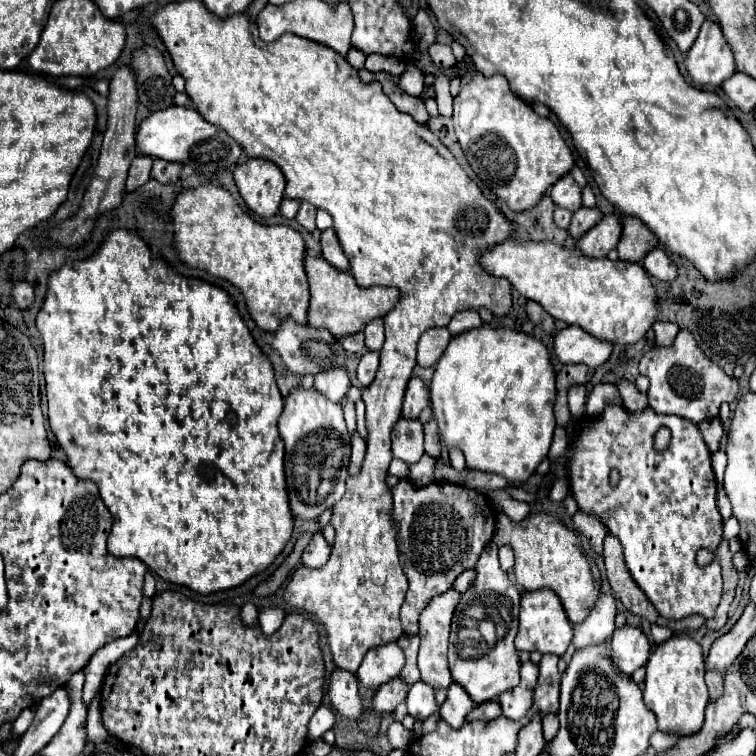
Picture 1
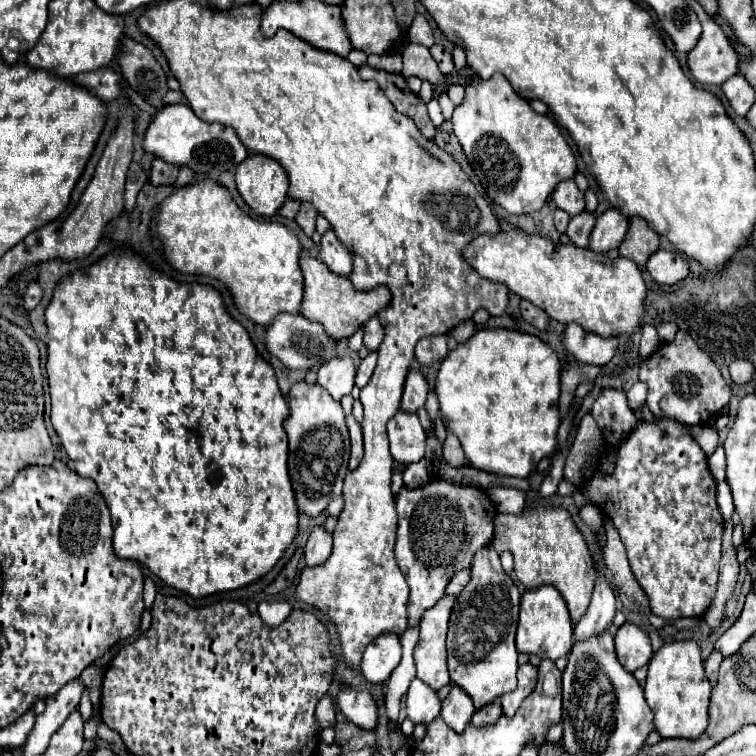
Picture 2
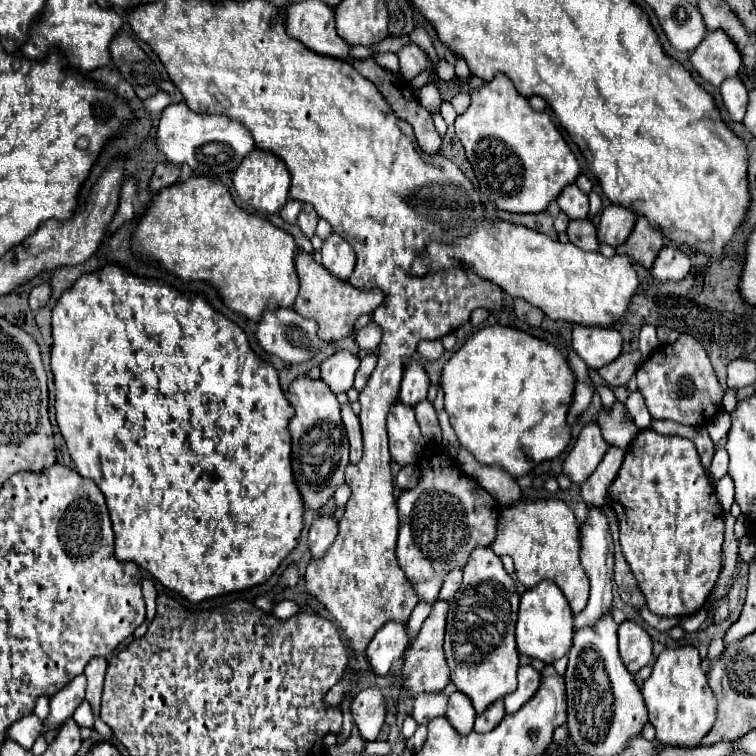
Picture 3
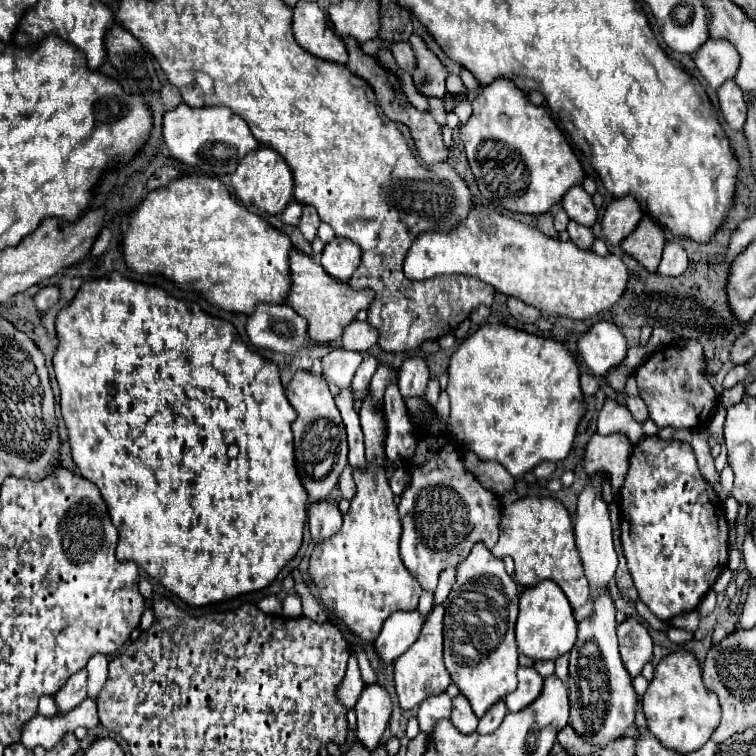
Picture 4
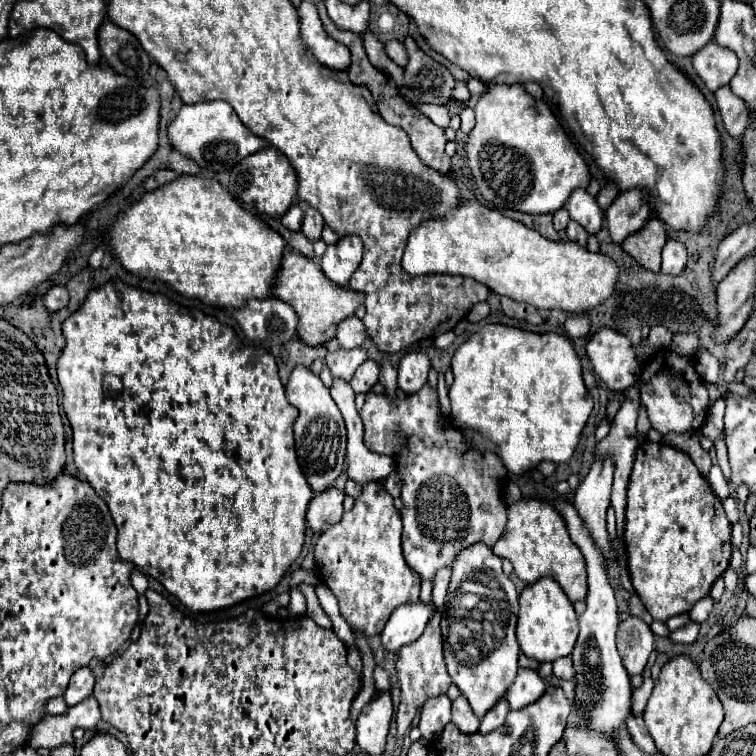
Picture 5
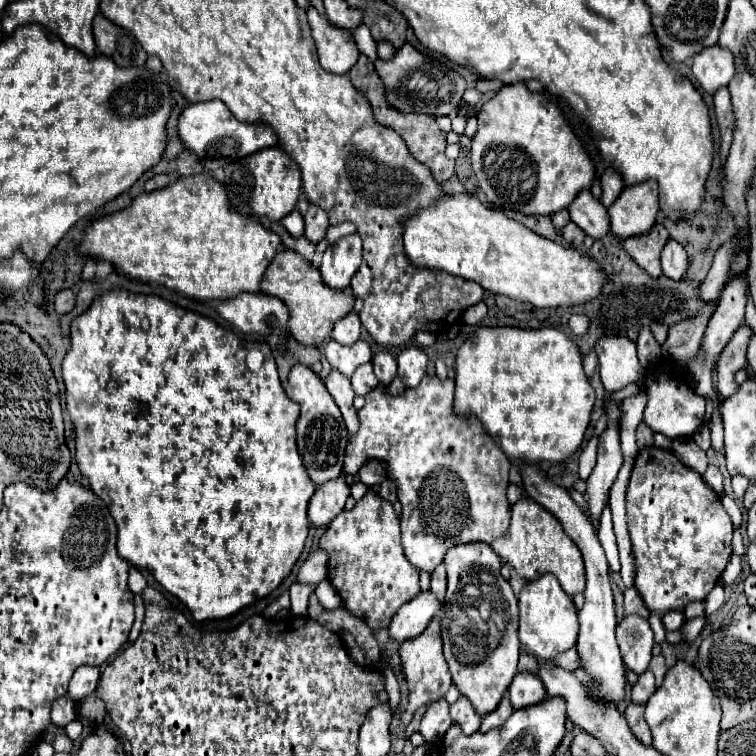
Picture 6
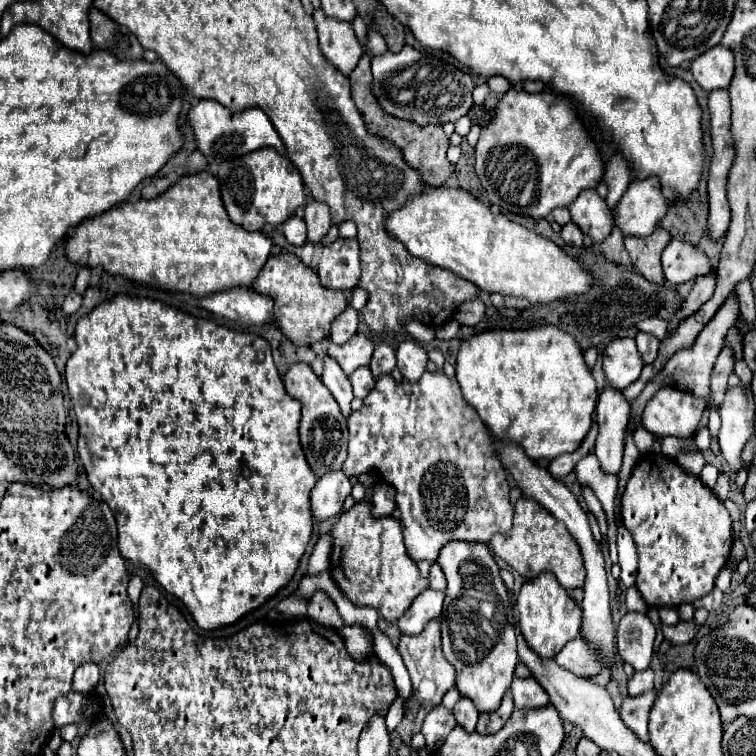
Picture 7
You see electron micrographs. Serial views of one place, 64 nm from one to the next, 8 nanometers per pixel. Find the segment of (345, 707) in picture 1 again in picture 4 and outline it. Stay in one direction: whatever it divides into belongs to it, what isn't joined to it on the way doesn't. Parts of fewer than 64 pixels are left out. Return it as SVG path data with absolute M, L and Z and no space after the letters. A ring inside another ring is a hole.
M366 686L356 702L356 738L370 752L380 746L382 734L388 726L392 714L390 694L382 686Z

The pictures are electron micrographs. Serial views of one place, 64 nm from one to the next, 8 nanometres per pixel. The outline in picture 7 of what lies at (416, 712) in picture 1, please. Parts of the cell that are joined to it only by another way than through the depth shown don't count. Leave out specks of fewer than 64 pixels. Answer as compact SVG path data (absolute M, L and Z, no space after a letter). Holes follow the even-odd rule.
M436 706L432 712L428 712L422 724L422 734L426 738L428 750L440 750L454 726L456 726L454 714L444 706Z

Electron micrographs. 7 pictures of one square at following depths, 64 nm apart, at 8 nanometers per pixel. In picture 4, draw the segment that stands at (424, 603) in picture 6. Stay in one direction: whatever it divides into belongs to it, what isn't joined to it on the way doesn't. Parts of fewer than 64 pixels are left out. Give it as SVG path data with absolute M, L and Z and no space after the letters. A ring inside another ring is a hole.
M406 610L406 612L394 612L386 622L376 638L376 652L380 654L384 664L390 664L396 660L416 638L420 636L420 630L424 626L426 618L418 610Z

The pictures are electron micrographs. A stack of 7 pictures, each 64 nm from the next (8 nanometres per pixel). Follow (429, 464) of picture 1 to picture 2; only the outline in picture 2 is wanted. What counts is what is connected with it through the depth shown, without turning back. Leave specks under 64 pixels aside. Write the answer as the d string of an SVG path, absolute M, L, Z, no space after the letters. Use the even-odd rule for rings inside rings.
M420 460L418 464L410 464L402 472L402 480L404 480L406 488L422 486L422 484L426 484L430 480L430 476L432 476L432 468L430 468L428 460Z

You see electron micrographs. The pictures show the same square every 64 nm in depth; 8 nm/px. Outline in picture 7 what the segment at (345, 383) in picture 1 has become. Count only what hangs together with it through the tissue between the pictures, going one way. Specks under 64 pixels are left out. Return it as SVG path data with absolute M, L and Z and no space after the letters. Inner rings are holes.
M356 334L356 336L352 336L352 340L348 340L340 346L336 346L336 344L328 346L328 354L340 364L348 376L356 368L368 364L372 350L374 350L374 342L372 342L372 338L368 338L364 334Z

